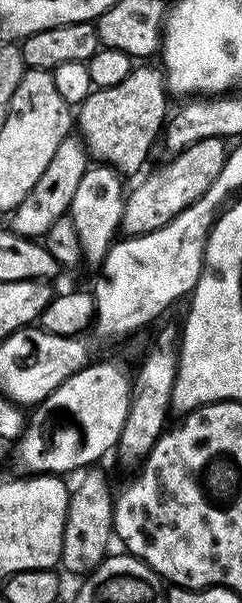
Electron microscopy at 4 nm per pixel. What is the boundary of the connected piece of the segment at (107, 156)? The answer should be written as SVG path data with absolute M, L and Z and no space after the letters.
M149 65L134 66L130 74L117 85L96 88L75 111L75 127L88 152L88 158L98 164L113 168L125 177L135 174L148 161L149 150L152 149L156 139L158 142L167 123L167 111L165 115L167 88L164 74L156 66L155 68L145 66Z

